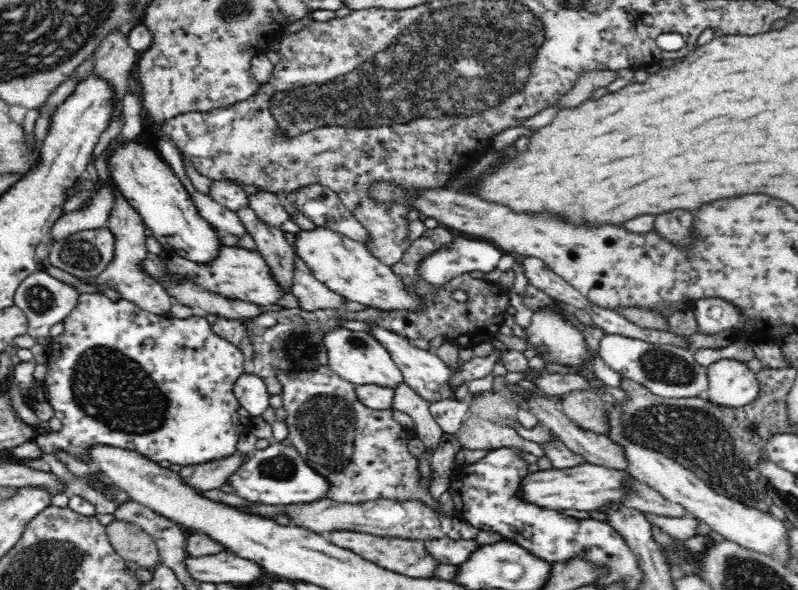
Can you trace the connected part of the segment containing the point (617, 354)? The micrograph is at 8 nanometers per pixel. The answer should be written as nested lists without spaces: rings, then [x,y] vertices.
[[[605,334],[598,354],[610,368],[622,377],[645,386],[652,394],[662,398],[692,398],[706,395],[710,388],[710,371],[700,364],[694,349],[671,344],[652,344],[616,334]]]

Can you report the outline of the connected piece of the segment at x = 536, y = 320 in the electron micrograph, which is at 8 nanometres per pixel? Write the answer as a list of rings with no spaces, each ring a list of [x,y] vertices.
[[[554,309],[534,313],[530,328],[526,328],[526,340],[532,344],[544,344],[548,354],[541,355],[546,362],[558,360],[565,364],[578,364],[581,358],[593,358],[585,348],[585,342],[577,328],[569,325]]]

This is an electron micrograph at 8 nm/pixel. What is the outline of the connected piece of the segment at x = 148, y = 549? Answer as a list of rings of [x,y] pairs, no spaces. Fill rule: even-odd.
[[[115,519],[106,527],[106,533],[116,554],[127,562],[134,562],[142,567],[149,567],[159,562],[154,538],[140,526]]]

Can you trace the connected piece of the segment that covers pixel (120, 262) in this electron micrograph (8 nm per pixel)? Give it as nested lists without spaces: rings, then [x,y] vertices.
[[[116,192],[116,204],[114,210],[110,214],[110,222],[108,229],[114,235],[115,249],[112,260],[107,264],[102,274],[94,281],[106,285],[106,287],[115,290],[123,299],[129,300],[137,304],[144,311],[155,314],[165,315],[171,311],[175,302],[166,287],[152,277],[146,267],[144,267],[144,258],[148,255],[146,249],[146,234],[144,233],[145,222],[143,218]]]

